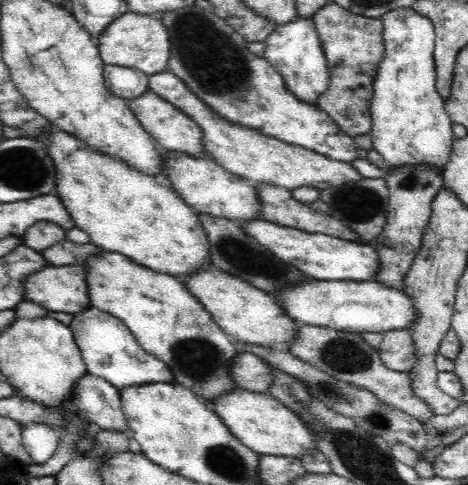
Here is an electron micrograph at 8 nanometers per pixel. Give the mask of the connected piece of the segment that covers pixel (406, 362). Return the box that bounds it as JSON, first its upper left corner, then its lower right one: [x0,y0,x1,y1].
[378,329,416,372]

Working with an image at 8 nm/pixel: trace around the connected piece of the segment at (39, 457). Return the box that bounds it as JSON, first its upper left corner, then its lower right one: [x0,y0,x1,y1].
[21,424,58,465]

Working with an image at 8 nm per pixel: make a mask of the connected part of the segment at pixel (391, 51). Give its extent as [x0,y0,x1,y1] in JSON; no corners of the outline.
[370,7,452,177]

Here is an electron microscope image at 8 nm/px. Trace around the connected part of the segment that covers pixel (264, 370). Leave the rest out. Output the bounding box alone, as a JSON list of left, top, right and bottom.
[230,352,272,395]

